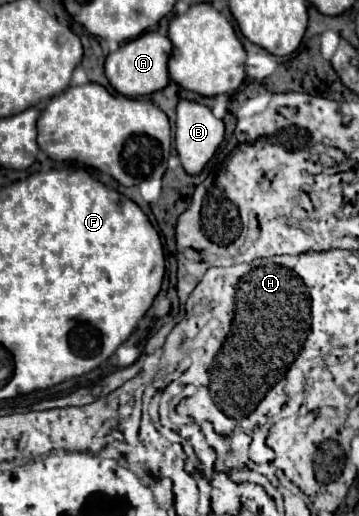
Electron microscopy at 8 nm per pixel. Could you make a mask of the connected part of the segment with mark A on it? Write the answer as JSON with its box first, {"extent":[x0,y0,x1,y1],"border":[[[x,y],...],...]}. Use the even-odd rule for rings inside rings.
{"extent":[106,32,172,96],"border":[[[144,32],[142,36],[124,42],[116,52],[106,56],[106,78],[110,86],[124,96],[146,96],[156,90],[162,90],[168,84],[168,56],[172,42],[158,32]]]}

